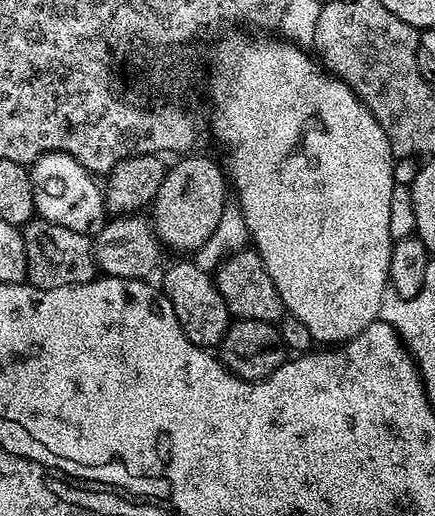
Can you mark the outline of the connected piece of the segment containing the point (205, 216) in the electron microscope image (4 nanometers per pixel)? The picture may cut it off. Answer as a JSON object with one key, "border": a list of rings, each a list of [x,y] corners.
{"border":[[[188,154],[176,165],[169,167],[162,178],[162,186],[158,186],[158,194],[152,199],[150,205],[150,223],[156,237],[159,238],[161,245],[165,249],[173,248],[176,254],[194,254],[203,245],[210,234],[217,229],[218,222],[221,221],[223,210],[230,202],[230,184],[226,179],[225,171],[219,163],[216,164],[208,156],[196,156]]]}

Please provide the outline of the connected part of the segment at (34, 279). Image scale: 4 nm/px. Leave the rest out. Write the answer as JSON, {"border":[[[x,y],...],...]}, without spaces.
{"border":[[[39,218],[29,220],[23,225],[22,231],[26,246],[27,283],[36,288],[54,290],[97,279],[98,269],[92,249],[93,237],[78,234],[78,230],[66,230],[66,226],[54,226],[54,222]]]}

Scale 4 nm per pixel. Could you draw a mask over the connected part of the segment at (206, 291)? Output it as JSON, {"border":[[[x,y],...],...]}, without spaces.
{"border":[[[180,258],[177,264],[172,264],[168,269],[165,267],[164,272],[164,292],[162,288],[162,296],[167,304],[174,308],[174,314],[178,318],[178,326],[182,326],[182,330],[186,334],[186,338],[190,338],[190,342],[194,342],[200,348],[209,350],[215,349],[219,345],[220,339],[226,334],[230,323],[230,313],[226,302],[222,302],[222,294],[218,294],[218,286],[214,279],[213,273],[199,269],[191,259]]]}

